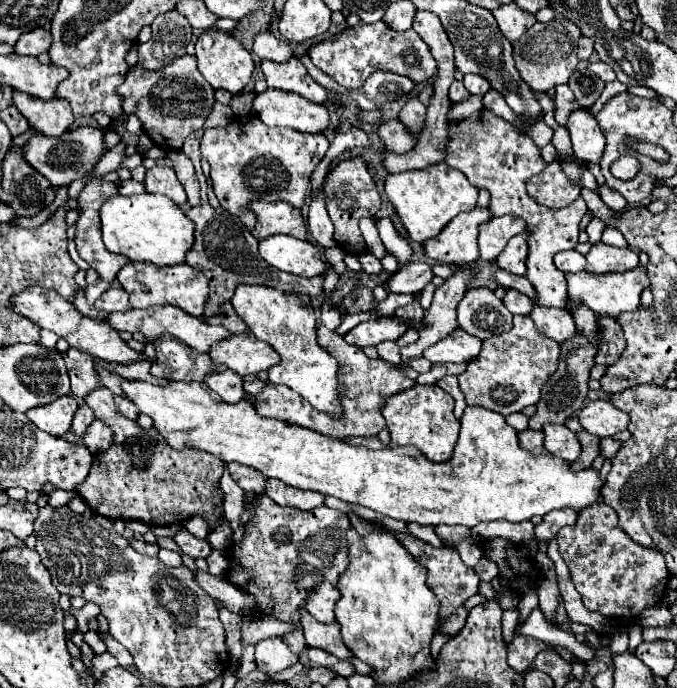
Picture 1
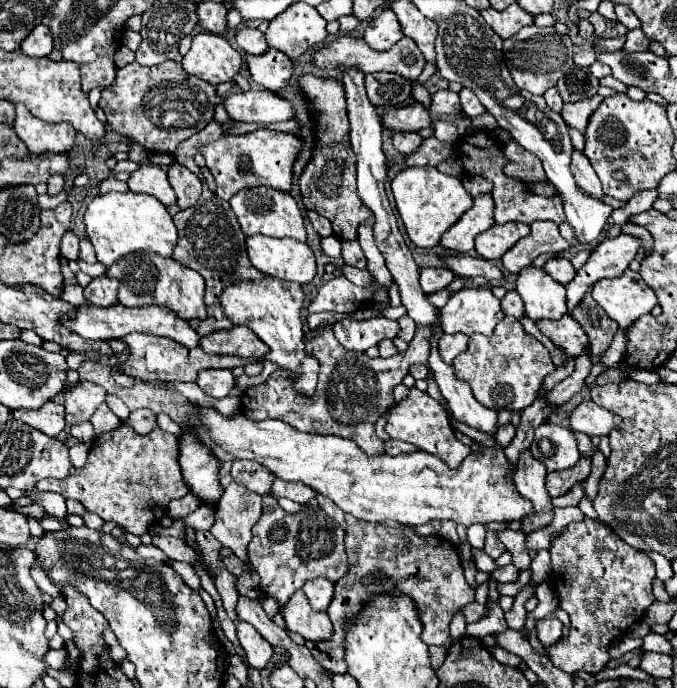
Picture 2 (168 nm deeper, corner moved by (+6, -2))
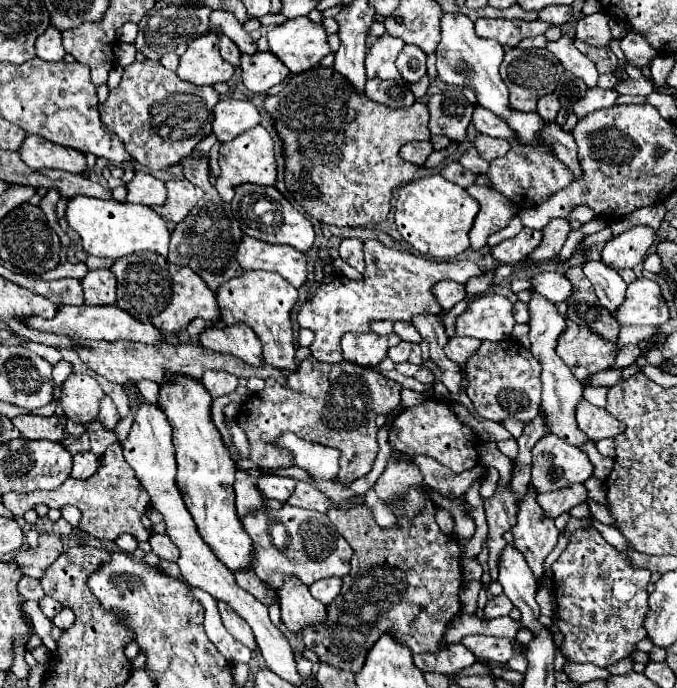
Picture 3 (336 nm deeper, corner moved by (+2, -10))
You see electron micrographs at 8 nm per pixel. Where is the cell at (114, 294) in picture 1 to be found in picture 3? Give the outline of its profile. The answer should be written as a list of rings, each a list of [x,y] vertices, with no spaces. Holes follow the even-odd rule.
[[[92,270],[82,278],[84,300],[90,306],[116,304],[116,278],[110,270]]]

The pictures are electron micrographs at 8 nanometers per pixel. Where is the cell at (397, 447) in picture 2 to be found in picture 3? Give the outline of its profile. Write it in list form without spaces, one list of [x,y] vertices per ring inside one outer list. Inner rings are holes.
[[[404,454],[404,460],[412,464],[418,464],[418,470],[424,478],[424,482],[428,486],[434,486],[436,490],[442,490],[442,494],[450,494],[450,496],[458,496],[458,494],[464,494],[472,482],[484,474],[484,470],[478,468],[472,468],[468,472],[462,472],[462,474],[454,474],[452,470],[446,470],[442,464],[438,464],[434,458],[430,456],[410,456],[410,454]]]

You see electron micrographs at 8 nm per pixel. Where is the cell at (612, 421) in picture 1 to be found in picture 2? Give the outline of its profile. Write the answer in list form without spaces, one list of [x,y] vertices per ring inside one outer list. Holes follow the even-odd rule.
[[[592,400],[580,402],[570,416],[572,430],[584,432],[588,436],[606,436],[614,426],[618,426],[618,422],[620,418],[614,412],[600,408]]]

